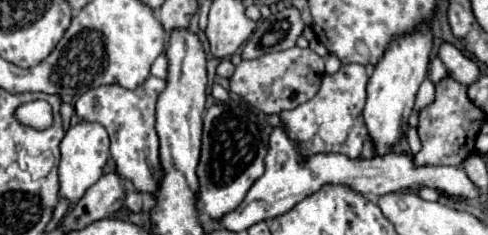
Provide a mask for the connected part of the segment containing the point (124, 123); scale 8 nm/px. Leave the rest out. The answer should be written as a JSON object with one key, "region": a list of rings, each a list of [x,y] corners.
{"region":[[[148,77],[142,87],[130,91],[120,85],[102,85],[98,89],[90,89],[78,97],[74,103],[76,115],[82,121],[100,123],[110,135],[110,155],[116,163],[116,171],[120,177],[128,179],[136,191],[154,195],[160,187],[164,177],[164,169],[160,163],[160,147],[158,147],[158,133],[154,129],[154,109],[156,99],[164,91],[166,81],[158,77]]]}

